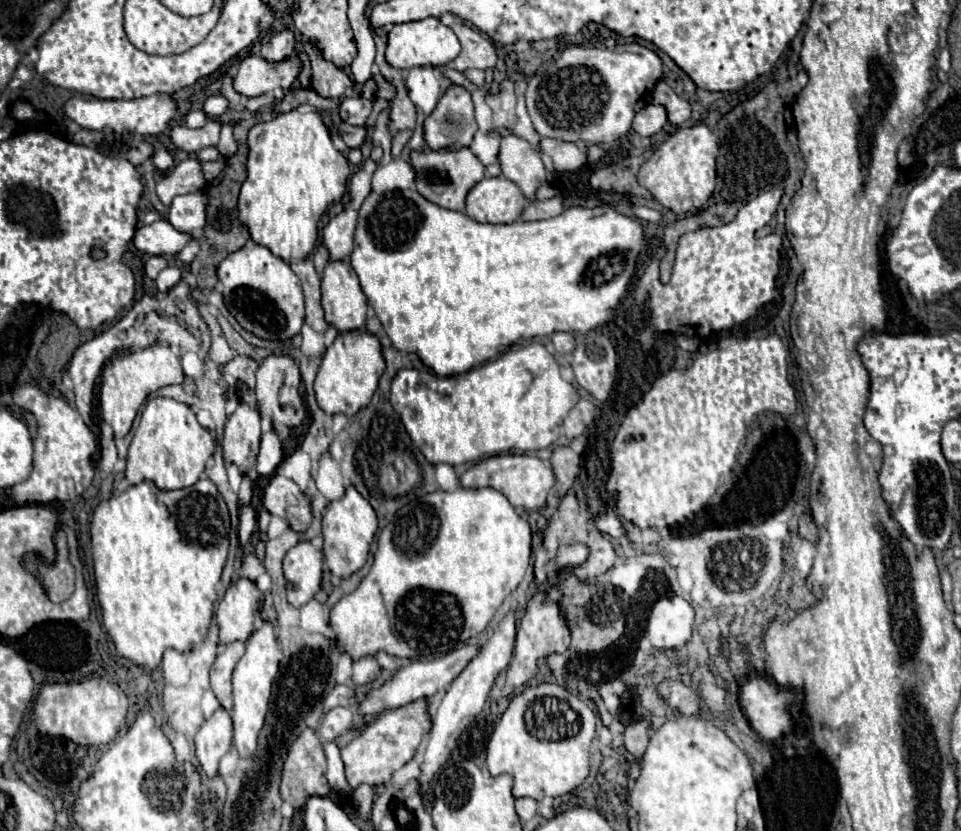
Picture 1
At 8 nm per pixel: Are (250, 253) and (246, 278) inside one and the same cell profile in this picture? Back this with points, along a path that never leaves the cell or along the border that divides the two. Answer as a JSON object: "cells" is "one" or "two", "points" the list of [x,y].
{"cells":"one","points":[[253,268]]}

